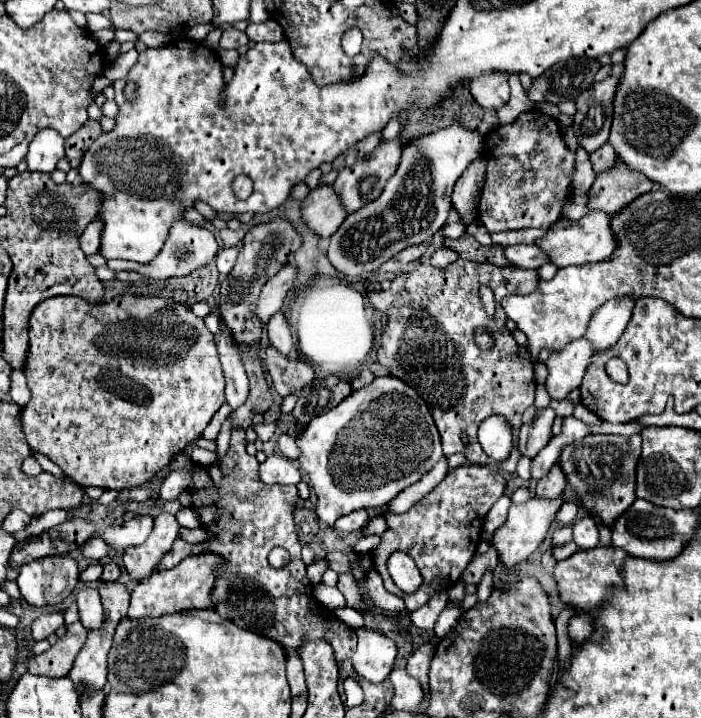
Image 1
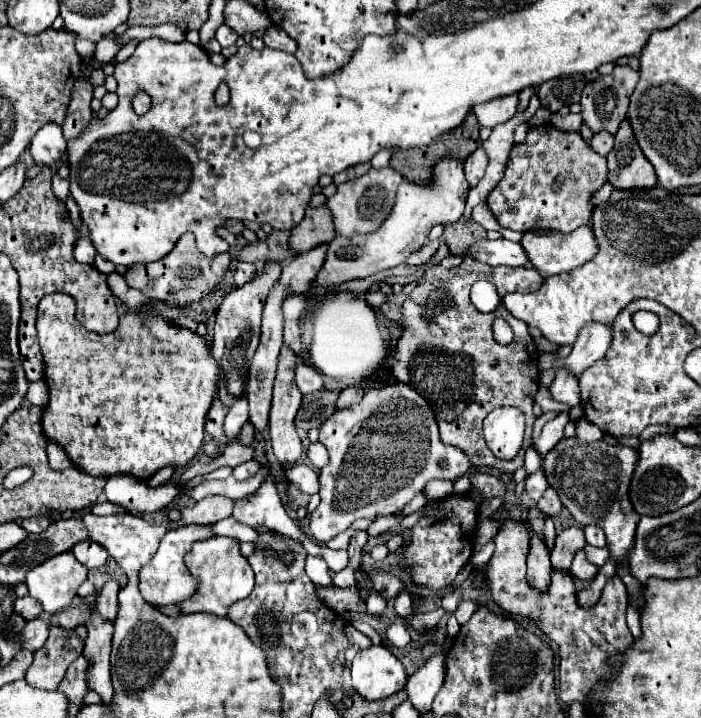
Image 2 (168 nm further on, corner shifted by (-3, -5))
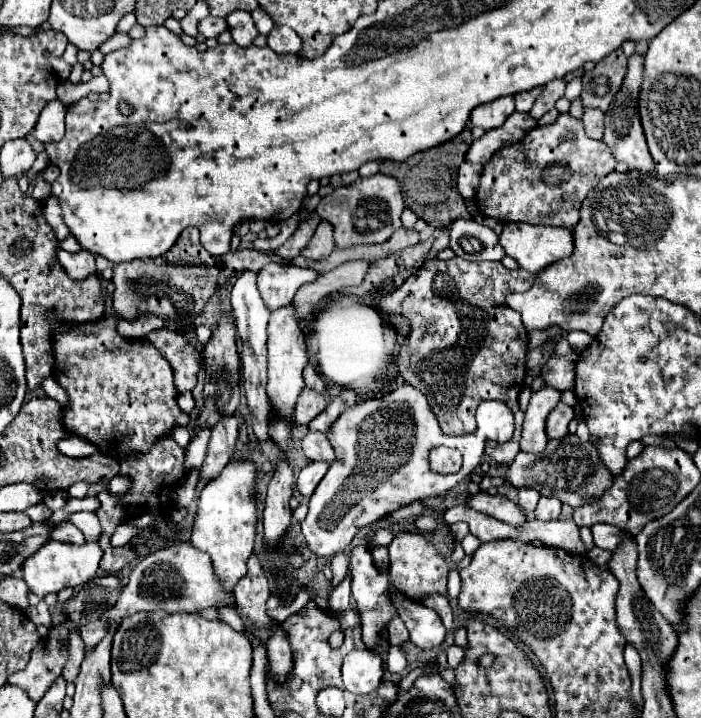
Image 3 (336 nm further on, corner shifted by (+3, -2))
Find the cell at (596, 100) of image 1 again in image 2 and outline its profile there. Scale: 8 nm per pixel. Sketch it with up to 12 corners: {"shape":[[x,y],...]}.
{"shape":[[616,66],[588,82],[582,118],[594,132],[616,134],[638,72]]}

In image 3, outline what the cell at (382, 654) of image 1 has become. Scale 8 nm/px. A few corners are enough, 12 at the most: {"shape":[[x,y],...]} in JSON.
{"shape":[[352,651],[342,665],[344,689],[378,689],[384,665],[374,651]]}

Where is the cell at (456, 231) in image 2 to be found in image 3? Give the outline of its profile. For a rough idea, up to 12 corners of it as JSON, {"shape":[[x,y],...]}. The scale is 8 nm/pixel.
{"shape":[[456,139],[382,161],[410,207],[432,227],[470,217],[456,171],[472,145]]}

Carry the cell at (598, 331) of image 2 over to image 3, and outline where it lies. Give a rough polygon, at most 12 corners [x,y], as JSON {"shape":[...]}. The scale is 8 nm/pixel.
{"shape":[[550,357],[540,371],[544,385],[574,387],[574,365]]}

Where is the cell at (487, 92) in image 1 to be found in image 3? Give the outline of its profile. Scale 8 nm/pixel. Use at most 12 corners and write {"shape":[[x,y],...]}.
{"shape":[[514,97],[478,105],[470,123],[488,131],[514,113]]}

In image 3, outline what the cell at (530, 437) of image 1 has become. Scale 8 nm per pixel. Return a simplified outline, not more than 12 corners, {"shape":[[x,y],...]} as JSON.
{"shape":[[558,403],[548,415],[548,439],[562,439],[574,419],[570,405]]}

